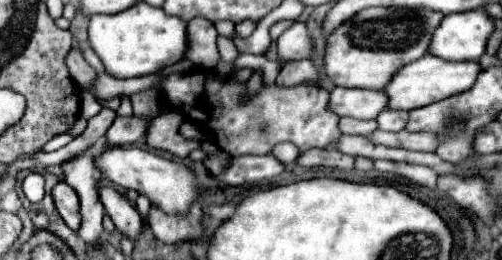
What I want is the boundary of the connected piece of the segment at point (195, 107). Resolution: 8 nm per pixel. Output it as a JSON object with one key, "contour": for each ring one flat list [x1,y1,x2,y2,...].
{"contour":[[74,43,74,47,80,49,84,59,96,69,98,77,94,83,94,97,98,101,118,97,118,95,132,95,140,93,144,89,160,85,164,97,178,107,188,119,210,123,214,119,214,127,206,127,214,139,216,145,226,151,232,157,238,155,266,155,272,151,276,143,290,141,300,151,308,151,312,147,328,147,330,143,338,141,342,135,338,131,338,115,330,111,328,101,330,93,326,87,318,85,296,85,296,87,280,87,280,85,264,85,256,97,252,97,246,103,240,103,240,97,246,89,246,85,236,85,230,79,218,79,216,75,208,73,192,73,192,75,180,75,172,73,168,77,160,75,146,75,146,77,132,77,132,79,116,79,106,73,102,67,102,61,90,47,82,47,80,43]]}

